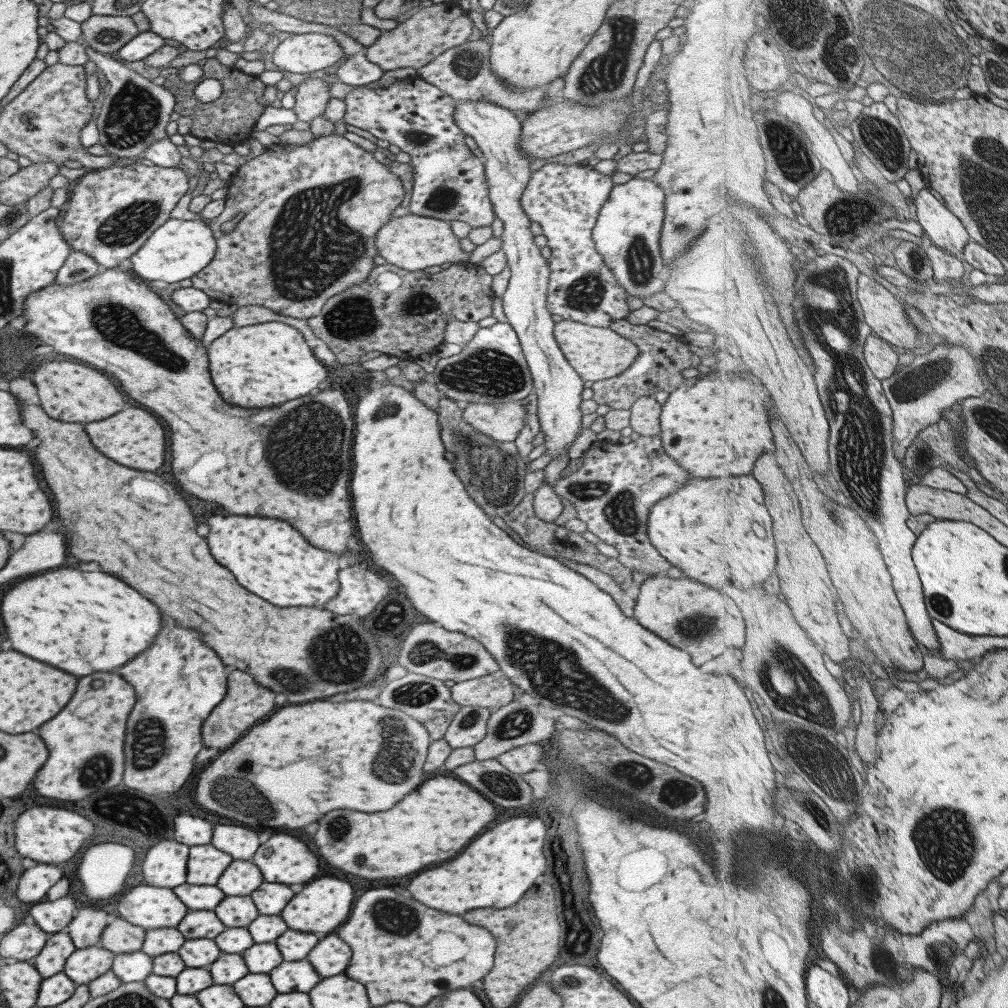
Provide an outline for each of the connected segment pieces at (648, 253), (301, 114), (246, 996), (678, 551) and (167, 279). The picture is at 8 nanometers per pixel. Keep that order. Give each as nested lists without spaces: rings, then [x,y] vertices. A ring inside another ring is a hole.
[[[635,178],[624,184],[613,185],[608,200],[600,209],[595,227],[592,231],[592,238],[595,242],[596,250],[603,258],[604,264],[615,276],[616,282],[624,288],[630,296],[636,298],[648,298],[664,290],[666,262],[661,255],[660,237],[662,222],[665,215],[665,192],[651,178]]]
[[[309,78],[302,82],[295,93],[294,112],[300,122],[311,122],[324,114],[328,104],[330,86],[323,80]]]
[[[251,974],[237,981],[233,988],[245,1007],[268,1007],[277,991],[272,985],[270,974]]]
[[[754,476],[744,478],[708,478],[708,480],[690,480],[686,486],[664,499],[648,514],[647,531],[650,542],[664,559],[680,568],[688,578],[718,586],[738,586],[754,588],[766,584],[772,572],[778,568],[778,544],[774,536],[774,518],[771,508],[768,510],[767,494],[764,486]]]
[[[170,218],[159,226],[129,258],[131,271],[150,284],[172,284],[198,274],[214,258],[216,241],[212,229],[203,220]]]

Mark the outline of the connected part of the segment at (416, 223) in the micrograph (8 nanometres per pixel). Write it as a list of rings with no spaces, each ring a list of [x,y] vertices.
[[[412,213],[398,218],[394,217],[385,222],[384,226],[381,226],[376,233],[375,245],[379,255],[387,263],[410,272],[424,270],[428,266],[438,266],[444,264],[444,262],[450,262],[452,265],[468,263],[471,255],[471,252],[463,251],[461,239],[454,235],[450,228],[450,221],[423,217]]]

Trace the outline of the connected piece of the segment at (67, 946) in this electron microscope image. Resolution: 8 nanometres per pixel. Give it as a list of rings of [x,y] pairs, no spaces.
[[[66,930],[50,934],[40,954],[32,960],[32,964],[42,979],[50,978],[64,971],[66,961],[75,949],[76,946]]]

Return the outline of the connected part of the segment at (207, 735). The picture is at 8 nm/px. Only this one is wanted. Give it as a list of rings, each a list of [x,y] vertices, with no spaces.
[[[234,670],[232,674],[228,674],[227,683],[226,696],[220,704],[214,707],[212,714],[204,720],[204,726],[202,726],[202,742],[208,748],[232,746],[248,728],[252,728],[260,718],[270,714],[276,706],[276,702],[274,702],[276,694],[257,683],[253,676]]]

